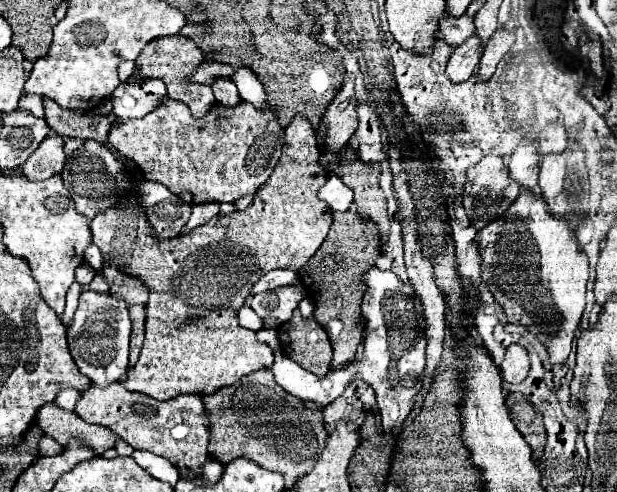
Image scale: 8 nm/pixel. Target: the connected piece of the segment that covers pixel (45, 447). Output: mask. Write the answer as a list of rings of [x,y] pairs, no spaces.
[[[42,435],[38,441],[38,451],[40,451],[40,455],[58,455],[58,453],[62,453],[62,447],[52,437]]]

